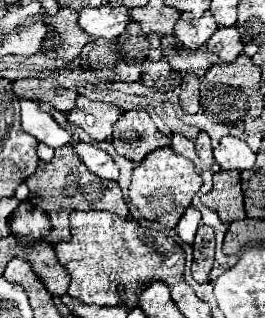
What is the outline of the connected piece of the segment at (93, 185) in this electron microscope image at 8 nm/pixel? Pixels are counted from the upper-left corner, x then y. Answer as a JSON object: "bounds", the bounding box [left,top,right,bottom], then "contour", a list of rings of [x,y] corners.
{"bounds":[23,135,129,245],"contour":[[[73,135],[71,143],[67,147],[57,149],[55,157],[49,163],[39,161],[35,173],[25,179],[25,183],[29,187],[29,199],[23,203],[31,205],[35,209],[43,209],[47,213],[51,229],[49,229],[47,237],[43,237],[43,241],[49,245],[57,245],[59,241],[71,241],[71,231],[69,231],[69,213],[71,211],[101,209],[101,211],[111,211],[119,217],[129,215],[129,209],[123,201],[119,185],[115,181],[107,181],[107,179],[101,179],[101,177],[89,173],[89,169],[79,161],[79,157],[75,157],[75,153],[71,153],[71,145],[75,145],[75,141],[79,141],[77,135]]]}

